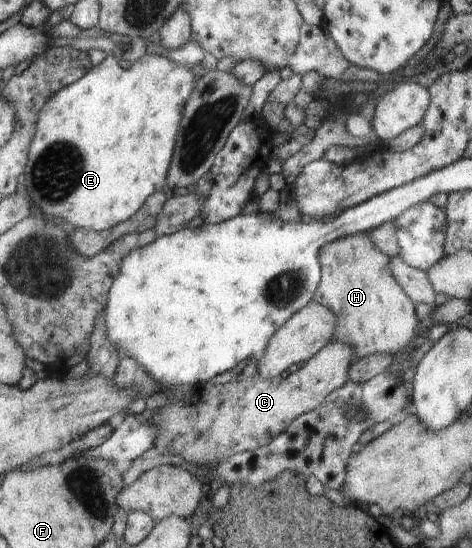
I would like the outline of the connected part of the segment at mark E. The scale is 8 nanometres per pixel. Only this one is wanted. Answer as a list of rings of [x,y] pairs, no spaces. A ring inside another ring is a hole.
[[[145,53],[137,62],[131,63],[131,67],[127,69],[119,65],[116,56],[107,56],[100,64],[93,66],[90,72],[86,73],[81,80],[76,80],[69,86],[58,90],[53,97],[47,100],[47,110],[43,110],[43,118],[38,118],[39,138],[35,138],[35,146],[30,146],[31,162],[26,164],[27,174],[24,174],[23,193],[28,196],[31,202],[43,210],[46,217],[63,218],[69,228],[102,231],[129,220],[147,198],[154,192],[161,191],[166,184],[182,112],[185,103],[195,88],[196,78],[191,69],[174,63],[171,59],[162,55]]]

